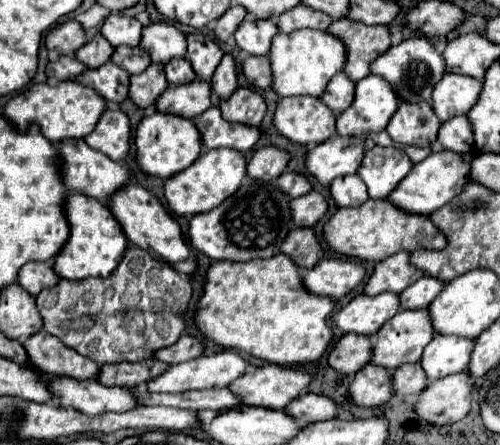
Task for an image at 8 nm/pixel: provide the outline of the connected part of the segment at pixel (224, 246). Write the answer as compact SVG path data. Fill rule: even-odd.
M244 179L240 189L220 203L216 209L196 215L188 227L190 245L210 257L212 261L244 263L252 259L268 259L278 253L284 235L292 229L290 223L290 199L280 195L272 183L256 183Z

